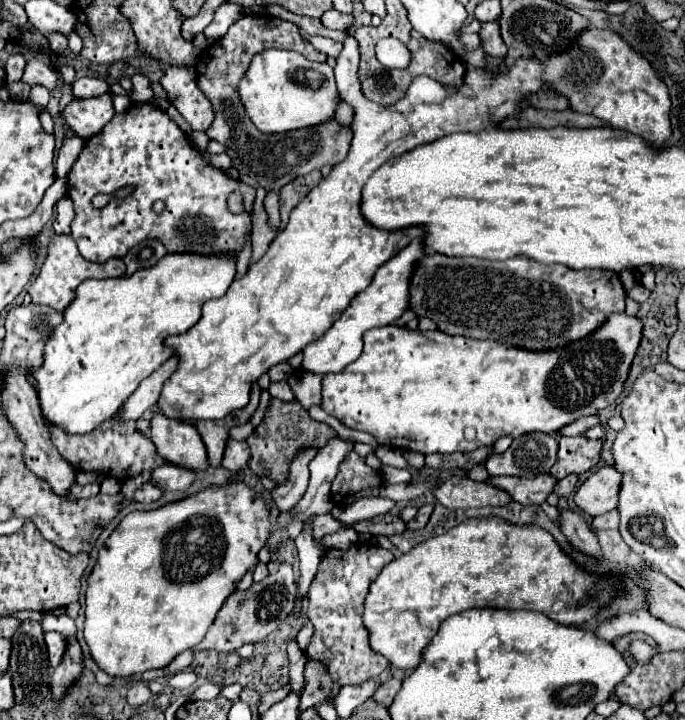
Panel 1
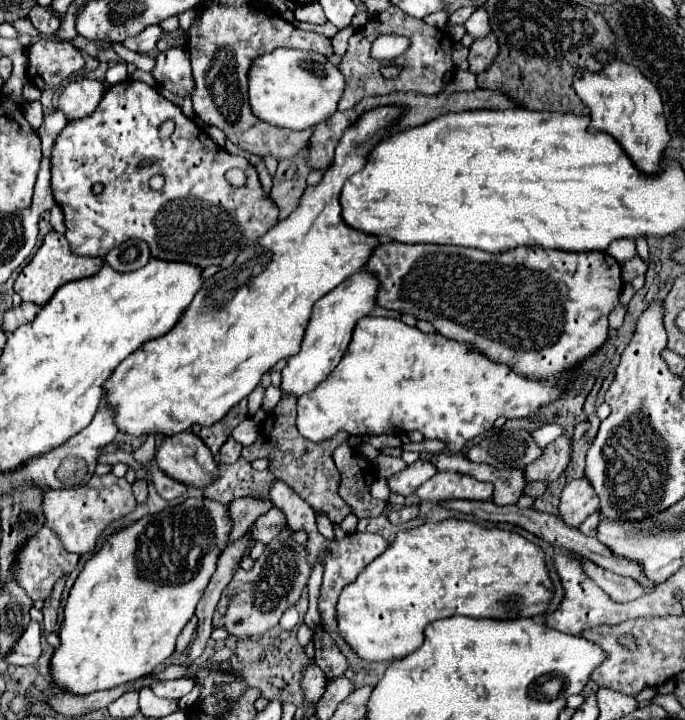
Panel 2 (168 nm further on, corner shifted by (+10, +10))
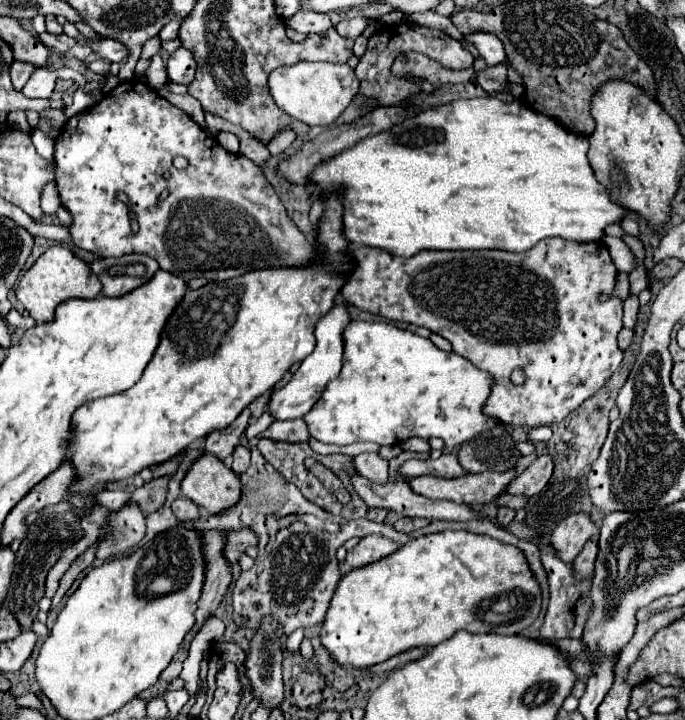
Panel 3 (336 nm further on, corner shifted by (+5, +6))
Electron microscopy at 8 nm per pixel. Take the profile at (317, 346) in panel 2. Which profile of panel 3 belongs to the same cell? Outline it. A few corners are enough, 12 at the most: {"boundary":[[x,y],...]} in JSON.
{"boundary":[[335,304],[315,326],[315,350],[265,412],[301,418],[341,372],[347,308]]}

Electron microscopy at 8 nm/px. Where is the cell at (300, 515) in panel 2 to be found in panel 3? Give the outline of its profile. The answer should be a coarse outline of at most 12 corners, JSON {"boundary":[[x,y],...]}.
{"boundary":[[369,534],[347,552],[341,574],[377,562],[399,546]]}

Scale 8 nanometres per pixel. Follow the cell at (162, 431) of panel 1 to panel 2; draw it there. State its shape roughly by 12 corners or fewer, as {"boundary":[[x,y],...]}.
{"boundary":[[190,430],[164,436],[156,464],[200,488],[218,476],[208,446]]}

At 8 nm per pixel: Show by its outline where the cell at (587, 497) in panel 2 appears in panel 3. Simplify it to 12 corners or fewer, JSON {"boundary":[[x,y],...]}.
{"boundary":[[589,514],[567,516],[551,534],[551,548],[565,564],[599,532]]}

